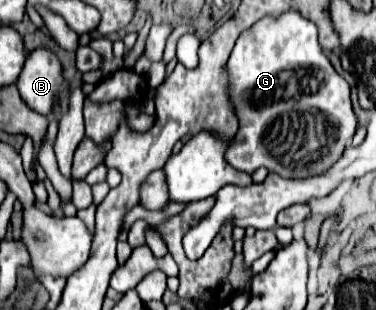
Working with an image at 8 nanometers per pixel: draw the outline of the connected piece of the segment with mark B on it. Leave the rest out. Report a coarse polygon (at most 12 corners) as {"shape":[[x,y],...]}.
{"shape":[[33,50],[17,80],[43,116],[71,90],[57,56]]}

